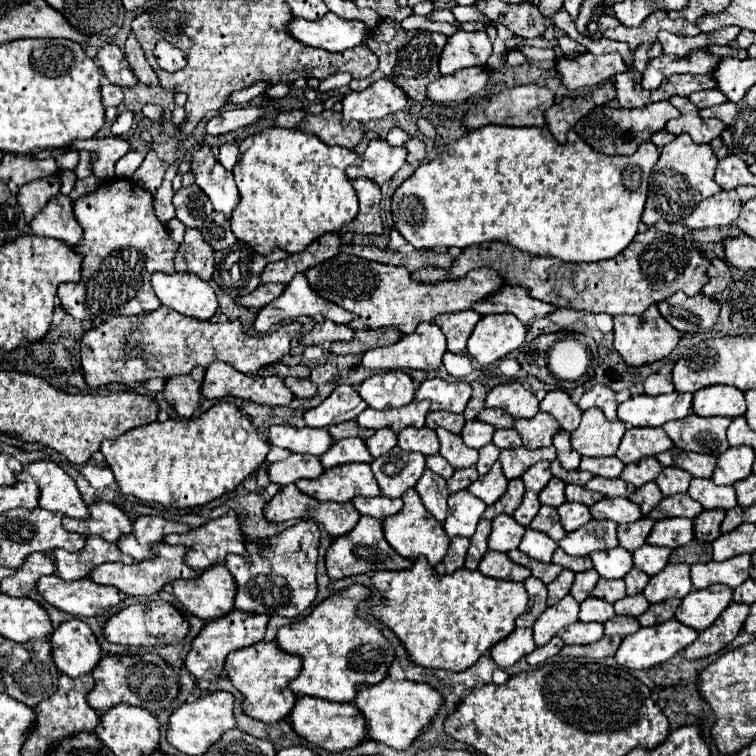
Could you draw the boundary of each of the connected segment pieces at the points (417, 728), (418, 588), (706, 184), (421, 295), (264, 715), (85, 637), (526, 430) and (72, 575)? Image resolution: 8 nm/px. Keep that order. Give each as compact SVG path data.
M385 678L377 686L359 688L355 698L357 708L365 714L369 738L383 742L395 750L407 750L419 738L423 728L433 722L443 702L445 702L443 696L427 684L411 680L391 680L391 678Z
M419 556L409 570L373 572L371 582L385 596L385 604L371 612L399 636L409 658L423 668L461 672L473 666L491 646L513 632L515 618L529 604L523 582L497 580L467 568L439 576L425 556Z
M687 134L677 136L669 146L661 150L657 164L653 166L649 180L649 194L643 212L643 222L653 226L657 222L681 222L689 216L697 204L709 196L721 192L719 184L713 180L717 158L707 144L695 144Z
M343 252L337 254L333 260L305 270L305 276L315 294L357 316L353 322L347 324L351 330L375 330L393 326L403 334L415 332L421 322L431 322L439 314L469 310L477 300L483 300L485 296L493 294L493 290L503 286L501 276L497 276L497 272L491 272L489 268L471 270L457 280L423 284L411 280L409 272L401 266L367 262Z
M257 642L249 648L237 650L227 660L225 672L227 672L227 678L233 682L233 686L245 696L245 702L243 702L245 714L259 722L273 724L273 722L285 720L295 706L297 696L289 690L289 682L299 676L301 666L303 662L299 656L285 654L275 642Z
M79 618L63 622L49 640L57 668L69 678L89 674L103 656L95 634Z
M539 412L529 420L517 418L515 420L515 430L521 434L523 446L529 448L529 450L535 450L535 448L551 446L551 438L557 434L559 424L553 416L549 416L545 412Z
M89 536L87 544L81 552L71 554L65 550L53 550L55 564L57 564L57 576L71 582L87 578L89 572L105 562L123 562L123 564L135 564L131 556L125 556L117 544L111 544L99 536Z

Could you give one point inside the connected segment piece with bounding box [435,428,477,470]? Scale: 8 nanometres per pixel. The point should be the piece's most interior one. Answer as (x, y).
(453, 449)

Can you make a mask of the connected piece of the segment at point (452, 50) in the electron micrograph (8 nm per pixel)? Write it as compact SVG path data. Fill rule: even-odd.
M457 30L447 38L447 44L439 58L441 74L455 74L461 68L485 66L491 56L491 40L485 32L465 32Z

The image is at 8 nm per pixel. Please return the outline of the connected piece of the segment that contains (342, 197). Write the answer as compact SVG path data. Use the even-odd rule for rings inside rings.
M267 128L261 134L249 136L239 146L241 160L233 168L233 176L241 194L241 202L231 214L231 230L237 240L249 244L257 254L267 256L273 248L281 248L289 254L303 252L313 240L323 234L339 232L343 224L357 216L357 194L347 178L347 166L361 164L357 152L341 146L327 146L317 136L301 130Z

